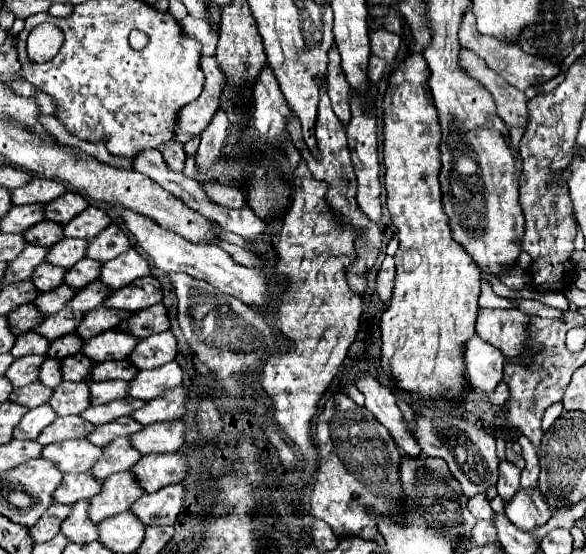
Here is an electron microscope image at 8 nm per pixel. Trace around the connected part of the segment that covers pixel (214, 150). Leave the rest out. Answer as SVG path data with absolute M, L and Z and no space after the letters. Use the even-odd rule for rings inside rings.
M224 109L216 111L212 121L206 125L206 129L200 133L200 147L196 153L196 165L200 169L208 169L222 153L224 141L226 141L226 129L228 129L228 115Z

